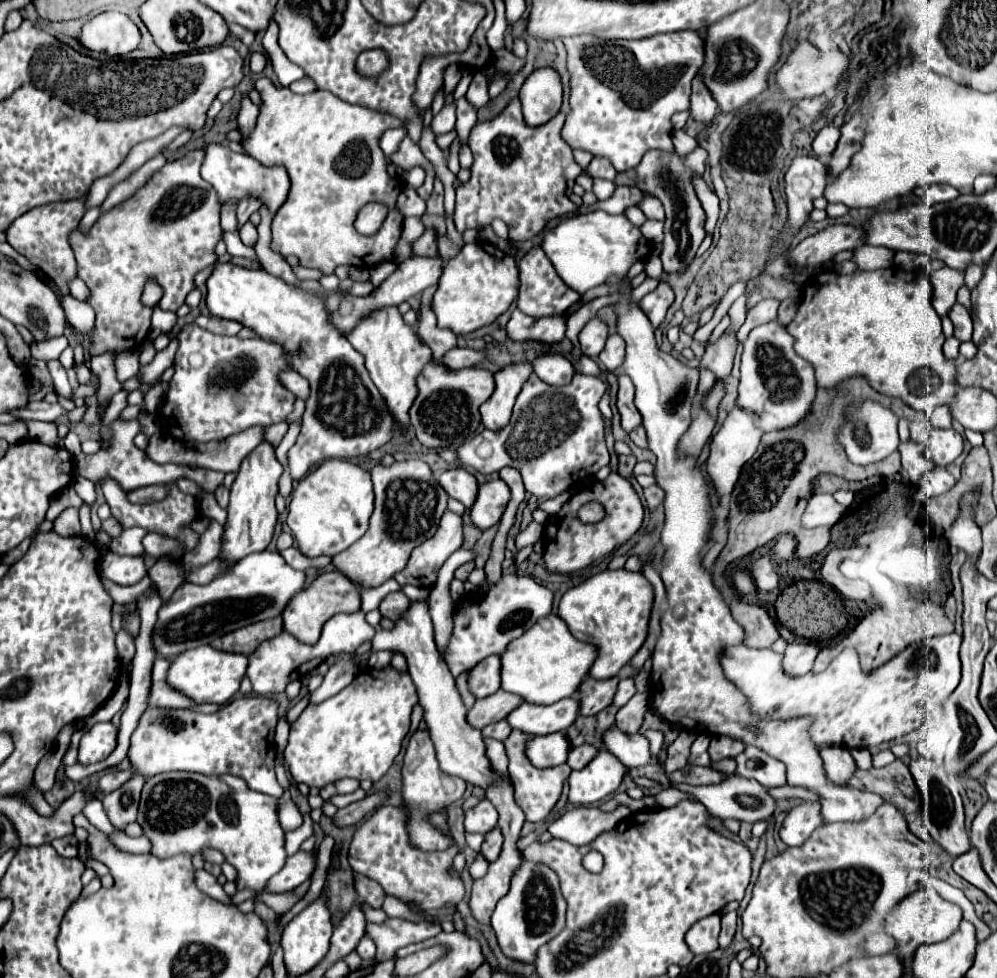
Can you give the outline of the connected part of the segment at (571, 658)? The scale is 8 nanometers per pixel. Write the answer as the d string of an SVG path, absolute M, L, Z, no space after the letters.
M549 614L547 618L535 622L527 634L515 638L507 650L503 650L501 690L517 694L531 704L553 704L559 698L569 698L577 692L579 684L589 674L595 656L595 646L575 640L557 614Z

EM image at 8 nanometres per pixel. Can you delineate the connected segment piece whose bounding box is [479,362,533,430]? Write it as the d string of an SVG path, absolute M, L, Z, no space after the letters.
M529 362L509 364L493 374L495 392L479 408L485 428L499 430L509 422L511 410L513 410L513 404L521 392L521 386L527 382L527 378L531 374L533 374L533 368Z

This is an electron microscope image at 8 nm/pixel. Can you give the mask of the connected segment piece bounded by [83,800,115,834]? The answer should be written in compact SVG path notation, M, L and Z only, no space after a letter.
M101 800L89 802L89 804L83 808L83 814L87 816L87 820L89 820L97 830L101 830L101 832L105 832L105 834L111 834L111 832L115 830L115 828L111 826L109 818L107 818L107 812L103 810Z

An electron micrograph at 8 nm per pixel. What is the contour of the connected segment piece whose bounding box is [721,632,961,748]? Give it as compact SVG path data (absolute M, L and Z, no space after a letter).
M953 634L935 636L927 642L911 644L901 654L897 654L893 660L883 664L881 668L873 670L871 674L865 674L859 666L857 652L853 648L845 648L829 666L827 670L819 674L805 674L799 678L791 678L781 672L781 654L775 654L773 650L755 650L747 648L743 644L739 646L727 646L723 650L721 666L729 682L739 686L739 690L749 698L749 710L751 714L759 718L775 718L775 720L787 720L787 718L811 718L811 740L815 744L837 744L843 748L867 748L877 746L883 742L889 742L893 738L899 738L911 730L915 730L929 708L941 706L949 694L957 688L961 678L961 662L959 662L959 646Z

